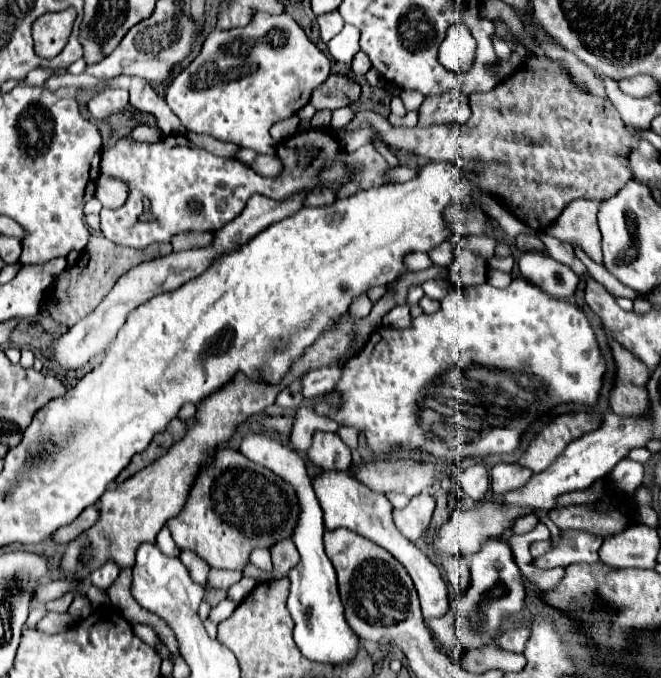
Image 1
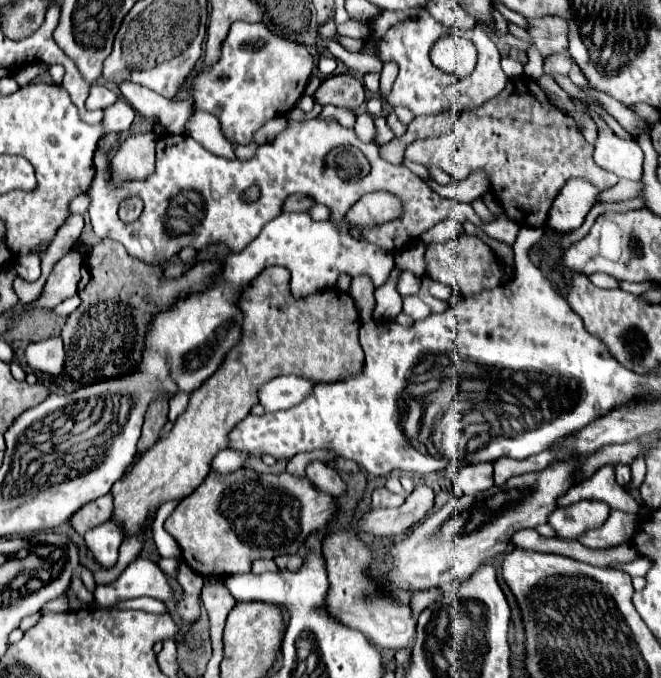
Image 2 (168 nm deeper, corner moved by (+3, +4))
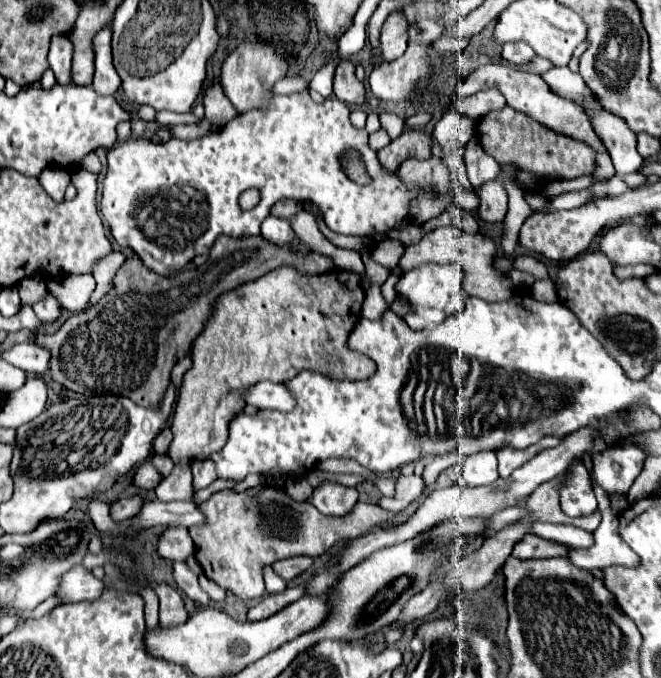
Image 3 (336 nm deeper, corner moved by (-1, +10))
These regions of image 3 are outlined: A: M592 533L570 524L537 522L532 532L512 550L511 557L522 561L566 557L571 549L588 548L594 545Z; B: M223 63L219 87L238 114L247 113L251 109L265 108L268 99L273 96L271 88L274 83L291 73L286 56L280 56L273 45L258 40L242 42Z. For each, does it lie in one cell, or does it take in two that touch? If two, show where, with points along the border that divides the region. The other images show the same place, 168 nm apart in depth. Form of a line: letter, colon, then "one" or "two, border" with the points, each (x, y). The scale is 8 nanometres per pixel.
A: two, border (532, 531), (539, 538), (552, 540), (569, 549)
B: one

